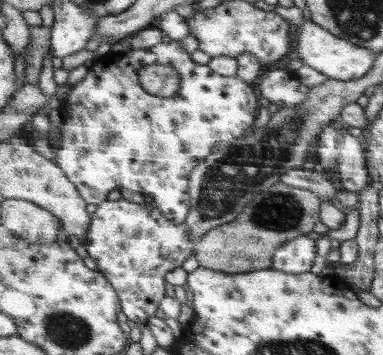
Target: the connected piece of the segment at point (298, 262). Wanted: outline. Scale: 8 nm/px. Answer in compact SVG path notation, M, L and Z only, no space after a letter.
M303 235L277 249L273 267L289 274L303 274L313 270L315 260L317 260L317 240Z

